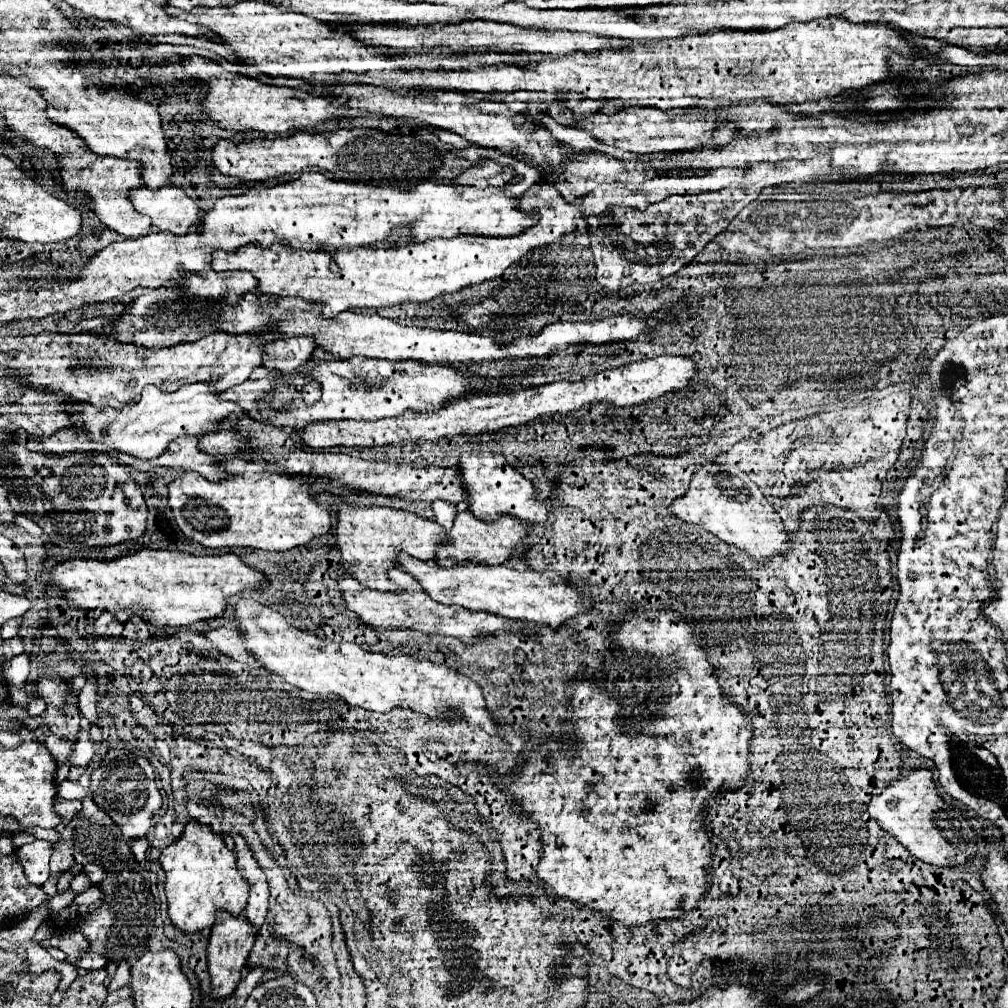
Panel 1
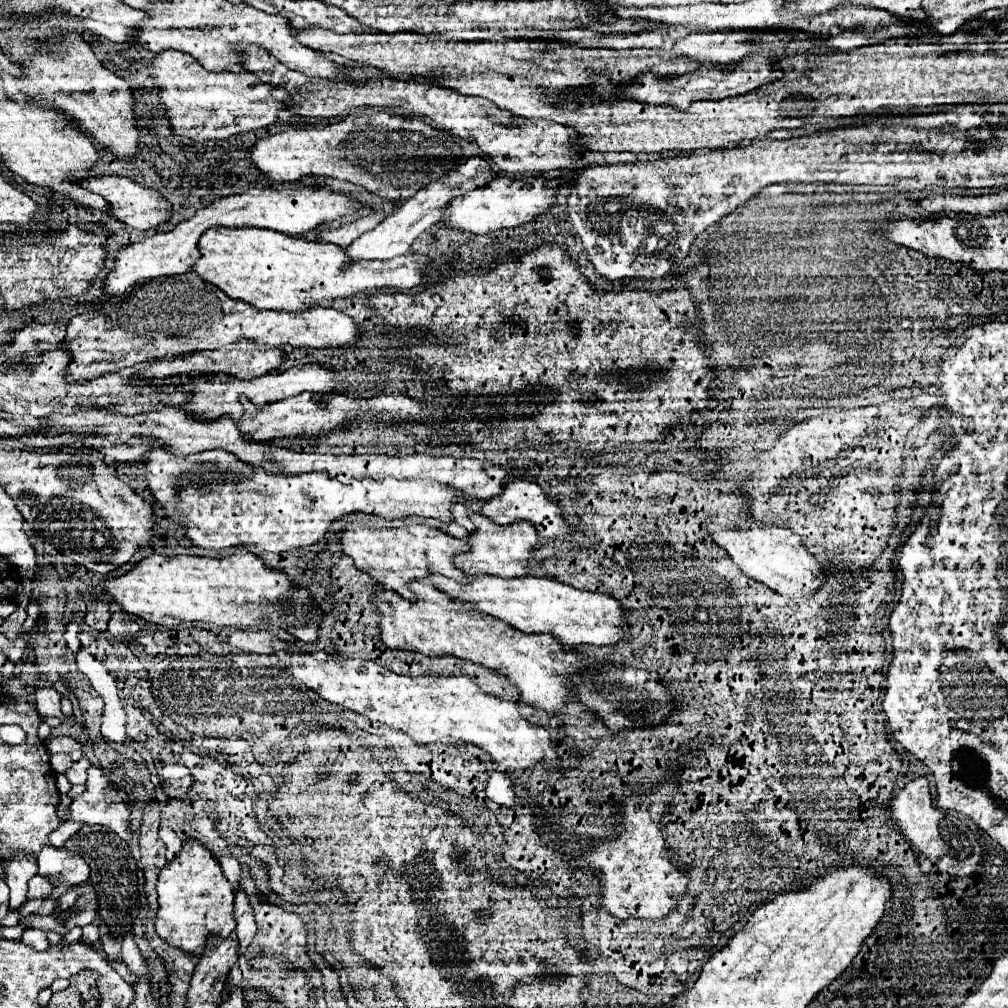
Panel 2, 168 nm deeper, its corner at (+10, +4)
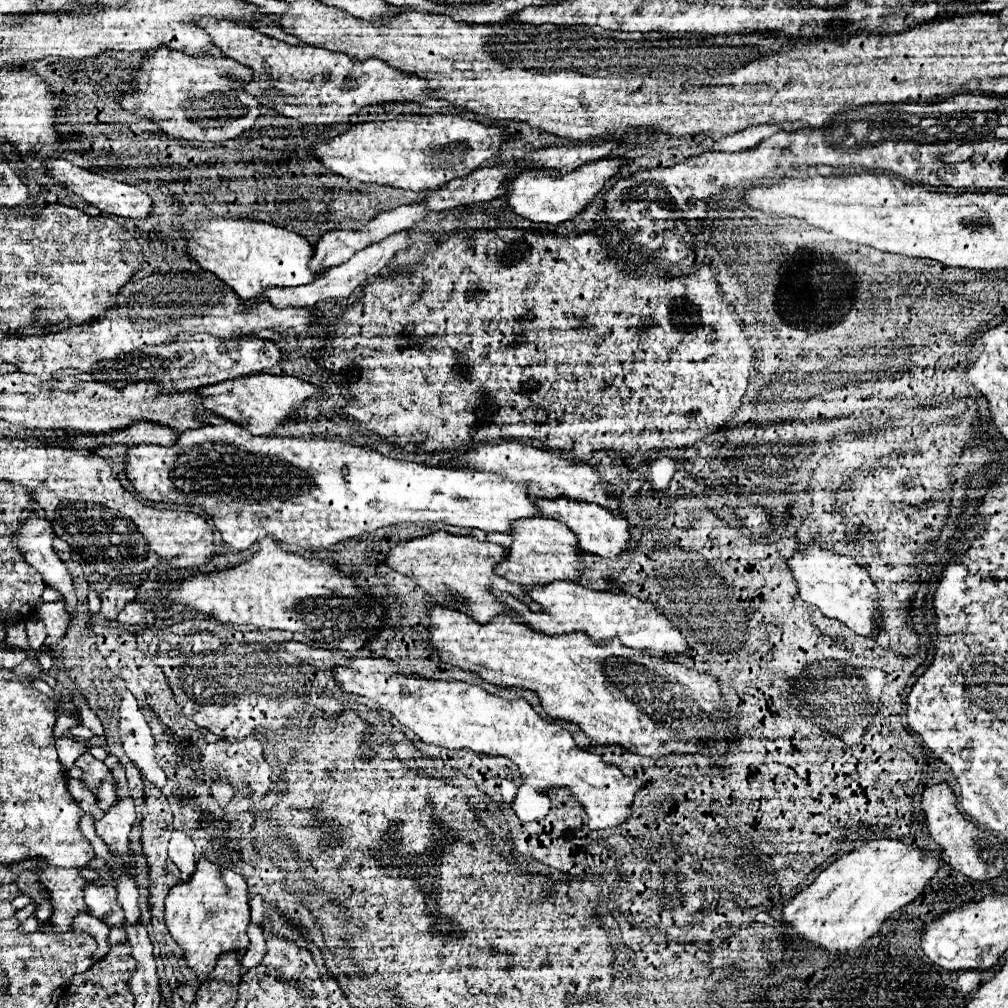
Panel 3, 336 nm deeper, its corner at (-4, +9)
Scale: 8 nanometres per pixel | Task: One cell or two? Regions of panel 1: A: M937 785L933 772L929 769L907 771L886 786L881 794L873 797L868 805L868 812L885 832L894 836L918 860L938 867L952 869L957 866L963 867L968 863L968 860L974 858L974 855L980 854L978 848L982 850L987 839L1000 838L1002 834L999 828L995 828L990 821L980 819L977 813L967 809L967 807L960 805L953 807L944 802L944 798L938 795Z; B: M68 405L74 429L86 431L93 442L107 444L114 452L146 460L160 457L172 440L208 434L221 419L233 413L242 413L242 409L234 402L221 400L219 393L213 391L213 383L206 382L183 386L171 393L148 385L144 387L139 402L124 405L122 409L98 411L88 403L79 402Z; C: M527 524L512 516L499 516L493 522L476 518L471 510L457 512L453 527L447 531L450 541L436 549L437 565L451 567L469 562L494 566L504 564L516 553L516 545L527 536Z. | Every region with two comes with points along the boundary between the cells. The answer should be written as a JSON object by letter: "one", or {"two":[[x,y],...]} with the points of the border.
{"A":"one","B":"one","C":"one"}

